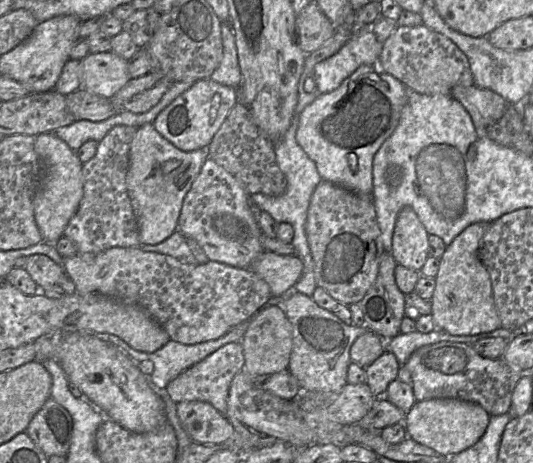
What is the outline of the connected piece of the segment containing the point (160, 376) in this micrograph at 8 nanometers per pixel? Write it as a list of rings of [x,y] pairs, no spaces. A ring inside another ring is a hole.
[[[253,317],[235,326],[227,334],[225,334],[224,336],[216,340],[210,340],[202,343],[193,344],[193,345],[187,345],[187,344],[182,344],[170,339],[163,347],[161,347],[160,349],[158,349],[153,353],[146,353],[146,352],[135,350],[131,346],[129,346],[125,341],[123,341],[121,338],[117,337],[116,335],[112,335],[108,333],[101,333],[101,334],[94,334],[94,335],[99,339],[104,340],[106,342],[110,342],[116,347],[122,349],[136,363],[140,363],[145,360],[152,361],[154,364],[154,371],[149,377],[150,383],[158,391],[164,391],[168,383],[171,380],[173,380],[176,376],[178,376],[184,370],[196,364],[197,362],[203,360],[204,358],[206,358],[207,356],[215,352],[217,349],[219,349],[223,345],[230,342],[241,342],[252,318]]]

